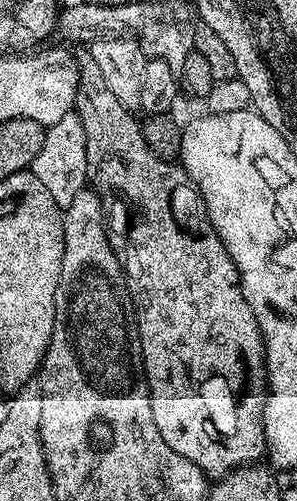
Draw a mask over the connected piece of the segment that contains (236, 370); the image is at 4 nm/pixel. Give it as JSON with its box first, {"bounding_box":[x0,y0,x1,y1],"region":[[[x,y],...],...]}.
{"bounding_box":[73,50,268,481],"region":[[[89,50],[79,51],[82,52],[76,55],[78,84],[73,114],[78,115],[80,125],[84,125],[92,183],[102,200],[110,244],[118,254],[132,319],[138,322],[138,347],[142,350],[140,371],[150,393],[152,421],[156,421],[156,429],[168,449],[176,449],[176,453],[188,457],[206,474],[207,480],[217,481],[237,467],[257,464],[261,460],[258,458],[267,454],[262,410],[266,404],[268,376],[260,325],[242,292],[242,277],[214,228],[206,221],[195,226],[182,224],[174,216],[174,195],[193,194],[194,182],[177,162],[156,157],[156,153],[148,149],[142,123],[134,120],[135,112],[122,105],[111,92],[99,66],[90,58]]]}

